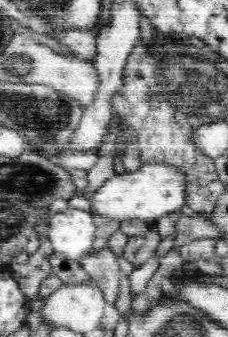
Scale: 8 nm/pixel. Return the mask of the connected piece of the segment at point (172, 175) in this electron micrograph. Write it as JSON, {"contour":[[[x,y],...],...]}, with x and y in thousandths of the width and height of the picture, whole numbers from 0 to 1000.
{"contour":[[[689,478],[684,487],[632,487],[588,516],[504,519],[465,534],[404,582],[395,582],[395,629],[447,647],[535,653],[623,653],[671,662],[719,635],[789,626],[789,611],[816,611],[816,576],[829,573],[829,522],[781,496]]]}

